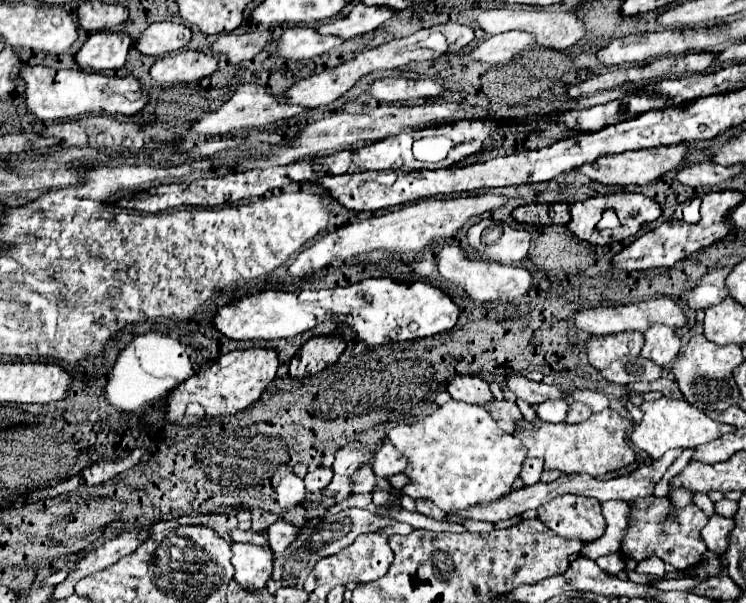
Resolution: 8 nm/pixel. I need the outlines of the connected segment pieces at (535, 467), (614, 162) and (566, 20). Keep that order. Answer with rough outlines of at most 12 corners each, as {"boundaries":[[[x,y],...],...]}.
{"boundaries":[[[524,459],[520,479],[534,485],[542,475],[540,459]],[[688,145],[606,155],[578,171],[604,185],[644,185],[676,171]],[[488,9],[484,33],[526,31],[538,45],[564,51],[584,35],[572,13]]]}

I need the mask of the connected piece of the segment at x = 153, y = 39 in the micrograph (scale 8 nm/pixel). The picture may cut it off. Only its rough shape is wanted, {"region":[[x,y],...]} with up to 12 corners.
{"region":[[152,23],[134,47],[152,57],[184,49],[182,23]]}

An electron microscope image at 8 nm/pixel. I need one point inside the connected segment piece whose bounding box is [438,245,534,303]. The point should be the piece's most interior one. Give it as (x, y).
(483, 281)

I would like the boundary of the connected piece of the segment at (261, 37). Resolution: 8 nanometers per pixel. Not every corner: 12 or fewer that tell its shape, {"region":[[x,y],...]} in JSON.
{"region":[[268,29],[244,35],[222,33],[212,43],[214,55],[242,63],[270,41]]}

